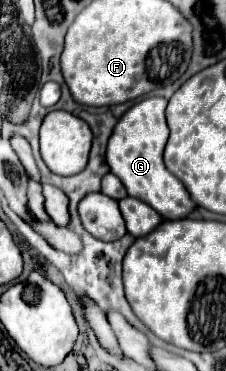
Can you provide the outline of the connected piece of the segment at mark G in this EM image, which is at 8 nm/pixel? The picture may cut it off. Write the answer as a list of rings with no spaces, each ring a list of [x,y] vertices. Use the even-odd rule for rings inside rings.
[[[152,96],[152,98],[146,98],[146,100],[138,102],[136,106],[132,106],[118,120],[118,124],[110,136],[106,160],[108,160],[110,172],[116,174],[122,180],[122,184],[126,186],[128,196],[140,198],[142,202],[150,204],[166,220],[180,220],[180,218],[186,218],[196,208],[196,204],[190,198],[184,184],[168,172],[168,168],[164,166],[164,160],[162,160],[164,146],[168,140],[168,124],[164,118],[166,104],[168,104],[166,98]]]

